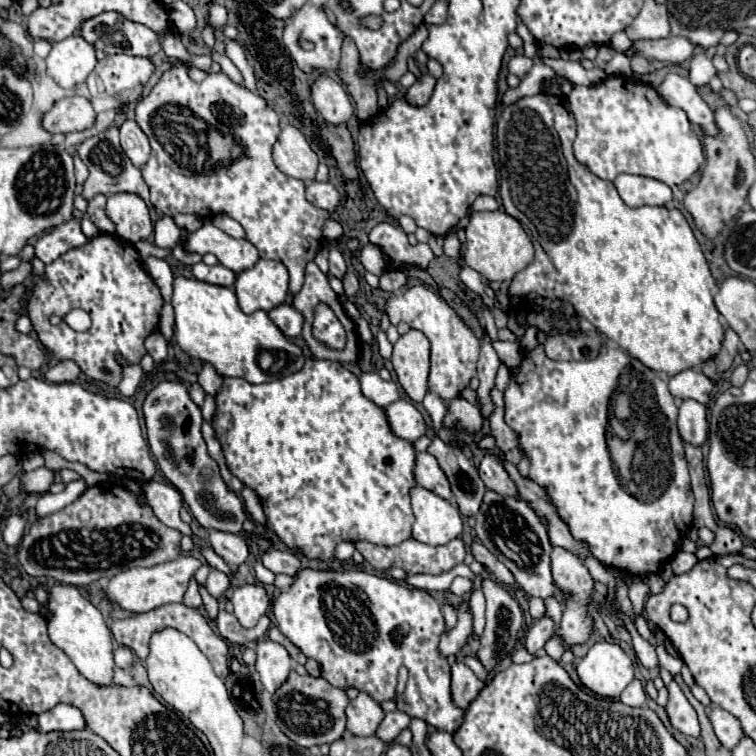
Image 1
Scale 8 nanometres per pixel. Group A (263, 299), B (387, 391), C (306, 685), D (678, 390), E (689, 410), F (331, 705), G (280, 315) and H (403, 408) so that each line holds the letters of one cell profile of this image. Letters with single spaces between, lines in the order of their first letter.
A
B
C F
D
E
G
H

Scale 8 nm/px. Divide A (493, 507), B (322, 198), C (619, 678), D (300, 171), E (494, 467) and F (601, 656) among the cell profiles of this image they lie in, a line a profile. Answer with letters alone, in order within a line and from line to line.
A
B
C F
D
E

